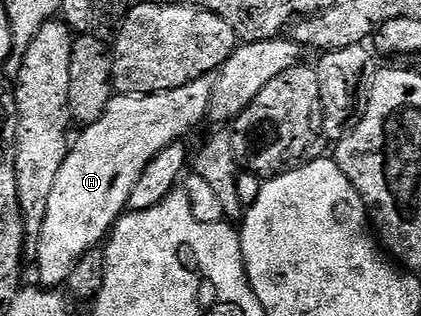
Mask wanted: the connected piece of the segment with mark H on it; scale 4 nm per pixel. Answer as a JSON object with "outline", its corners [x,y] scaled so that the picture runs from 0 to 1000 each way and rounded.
{"outline":[[[492,237],[394,291],[361,291],[347,304],[271,301],[228,392],[209,396],[202,421],[171,446],[150,538],[140,538],[140,563],[131,563],[131,601],[121,601],[121,639],[112,639],[112,690],[102,690],[102,728],[86,763],[88,873],[105,908],[126,918],[162,889],[197,804],[233,782],[306,658],[311,601],[321,601],[321,576],[330,576],[330,551],[349,538],[349,519],[382,475],[439,437],[430,430],[444,427],[477,377],[485,383],[494,370],[506,256],[508,244]]]}

